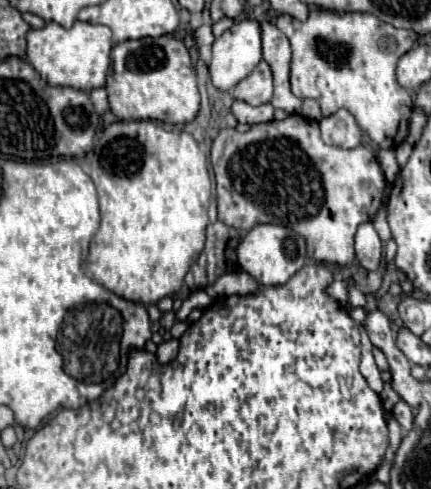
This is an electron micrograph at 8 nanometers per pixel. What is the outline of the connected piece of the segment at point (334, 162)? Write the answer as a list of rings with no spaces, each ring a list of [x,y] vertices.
[[[290,115],[282,121],[268,121],[268,123],[258,123],[254,127],[250,127],[250,131],[246,133],[238,133],[236,129],[222,129],[218,133],[218,137],[212,143],[212,169],[216,175],[216,183],[218,183],[218,219],[242,233],[250,231],[254,225],[258,223],[274,223],[274,225],[282,225],[288,229],[294,229],[296,233],[300,233],[306,239],[306,249],[308,249],[308,257],[316,259],[316,261],[328,261],[328,263],[338,263],[338,265],[346,265],[354,259],[354,233],[356,227],[364,221],[372,221],[374,213],[378,211],[378,207],[382,205],[382,197],[384,197],[384,189],[386,189],[386,179],[384,173],[380,169],[380,163],[376,159],[376,155],[372,151],[368,151],[364,145],[358,145],[354,149],[340,149],[334,145],[326,145],[320,137],[320,129],[318,129],[318,121],[302,117],[302,115]]]

